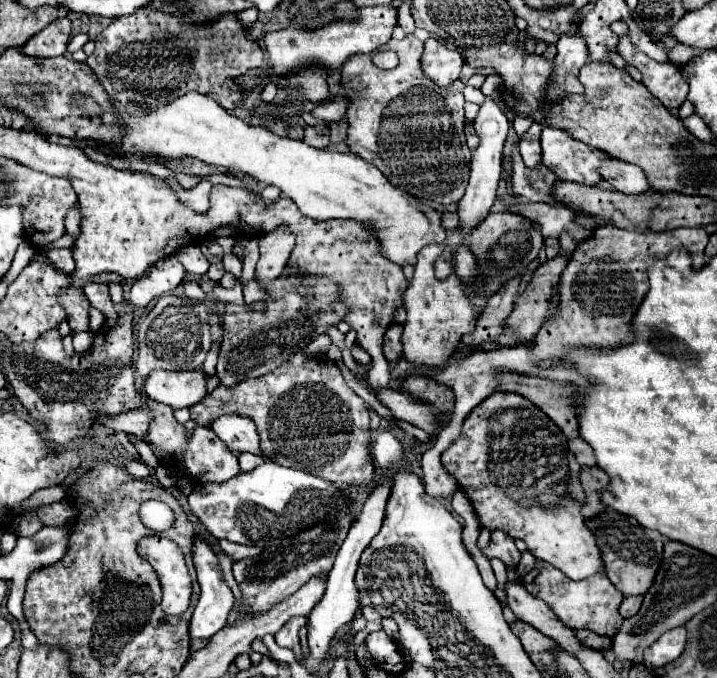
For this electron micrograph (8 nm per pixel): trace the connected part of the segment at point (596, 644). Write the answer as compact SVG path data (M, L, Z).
M575 631L575 633L577 633L577 639L583 645L589 645L589 647L599 649L599 651L607 651L613 645L613 637L601 637L601 635L593 633L593 631Z

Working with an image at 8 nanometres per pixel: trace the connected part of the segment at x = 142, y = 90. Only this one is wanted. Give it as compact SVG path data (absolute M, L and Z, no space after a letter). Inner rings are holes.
M141 7L131 15L117 17L95 41L95 51L87 59L87 65L97 75L99 83L105 87L111 99L127 105L131 103L147 103L151 109L157 105L167 105L169 101L181 97L183 93L191 89L201 89L201 93L217 97L219 105L223 105L227 111L241 107L243 103L243 87L235 83L239 75L245 75L257 67L263 67L265 53L263 49L247 39L247 29L239 23L235 15L223 15L213 23L205 25L187 25L183 21L183 15L169 15L155 11L151 7Z

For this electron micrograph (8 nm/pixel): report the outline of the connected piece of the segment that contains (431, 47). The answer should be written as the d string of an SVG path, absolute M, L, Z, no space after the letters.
M433 37L425 41L423 69L425 75L431 77L439 87L449 87L455 79L459 79L461 67L463 67L463 57L457 51L449 51Z

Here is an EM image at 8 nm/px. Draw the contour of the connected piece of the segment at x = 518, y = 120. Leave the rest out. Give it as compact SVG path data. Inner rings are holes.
M515 117L515 121L513 121L513 129L515 129L515 133L517 133L517 137L519 139L523 139L523 135L527 133L527 129L531 127L531 123L533 123L535 119L531 119L531 117Z

